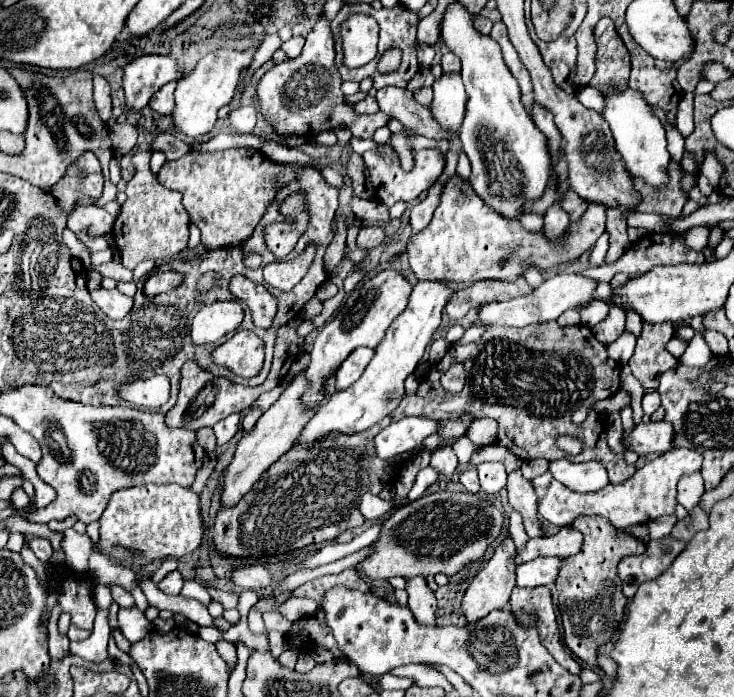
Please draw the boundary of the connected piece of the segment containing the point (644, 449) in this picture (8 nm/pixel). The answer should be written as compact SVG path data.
M642 422L638 424L624 440L628 450L636 454L652 454L652 452L668 452L672 448L674 430L670 422Z

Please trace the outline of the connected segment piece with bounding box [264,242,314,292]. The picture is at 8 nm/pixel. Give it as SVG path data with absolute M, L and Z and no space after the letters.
M308 242L306 248L290 258L290 260L274 260L264 266L264 280L266 284L278 288L278 290L290 290L296 286L302 276L308 272L308 266L312 264L312 254L314 254L314 244Z

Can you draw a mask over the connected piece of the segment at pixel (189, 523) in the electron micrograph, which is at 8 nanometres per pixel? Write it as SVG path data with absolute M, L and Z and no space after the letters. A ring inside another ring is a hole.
M134 486L112 494L102 518L100 518L100 548L110 552L114 544L130 550L140 550L146 562L160 556L186 556L194 552L204 536L204 524L200 514L198 496L182 486Z

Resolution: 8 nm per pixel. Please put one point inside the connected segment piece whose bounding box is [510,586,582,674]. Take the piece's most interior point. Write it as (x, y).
(536, 602)

